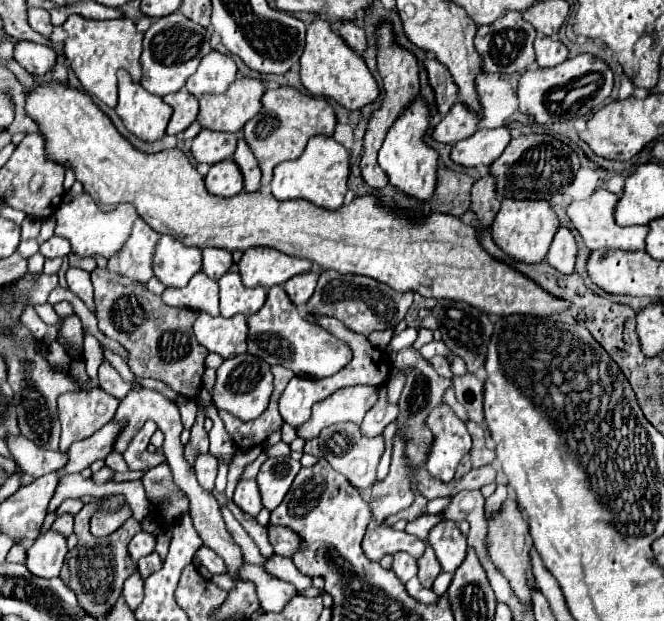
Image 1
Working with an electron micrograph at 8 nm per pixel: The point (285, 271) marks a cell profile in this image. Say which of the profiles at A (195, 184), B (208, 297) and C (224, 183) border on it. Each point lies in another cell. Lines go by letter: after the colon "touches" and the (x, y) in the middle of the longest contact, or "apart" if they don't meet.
A: touches (282, 252)
B: apart
C: apart

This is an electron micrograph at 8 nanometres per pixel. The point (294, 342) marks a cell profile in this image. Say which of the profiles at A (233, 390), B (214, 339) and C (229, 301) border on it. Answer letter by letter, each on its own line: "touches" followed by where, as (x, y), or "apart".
A: touches (259, 357)
B: touches (247, 334)
C: touches (261, 306)

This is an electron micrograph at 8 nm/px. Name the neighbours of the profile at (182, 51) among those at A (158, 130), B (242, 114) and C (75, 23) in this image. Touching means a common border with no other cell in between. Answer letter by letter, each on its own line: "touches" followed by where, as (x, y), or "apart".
A: touches (149, 92)
B: apart
C: touches (139, 58)

